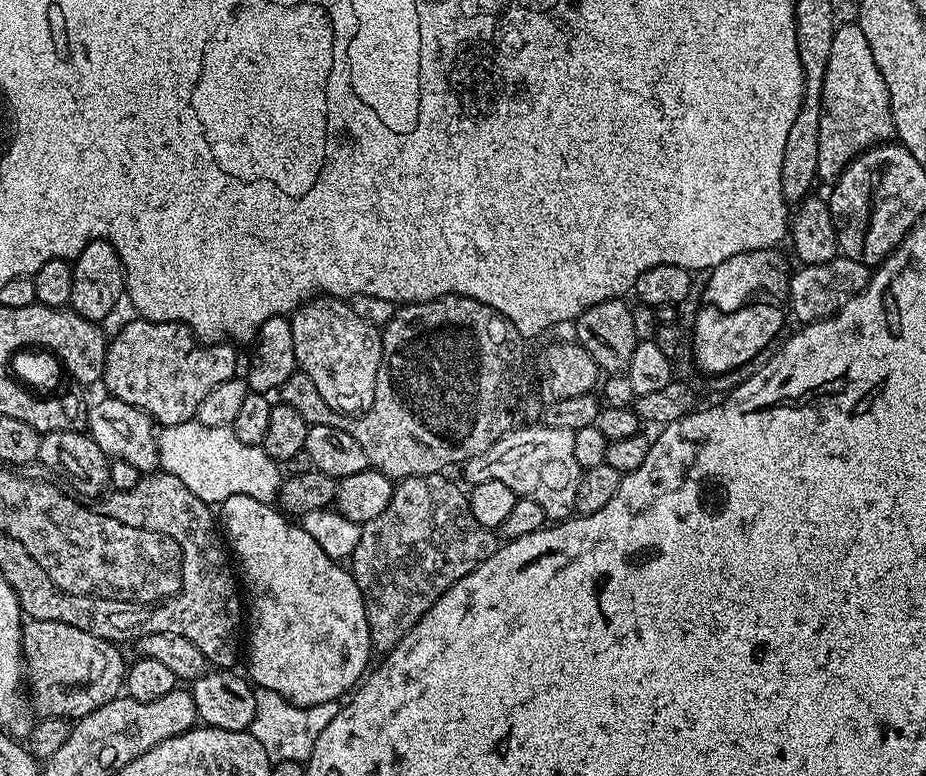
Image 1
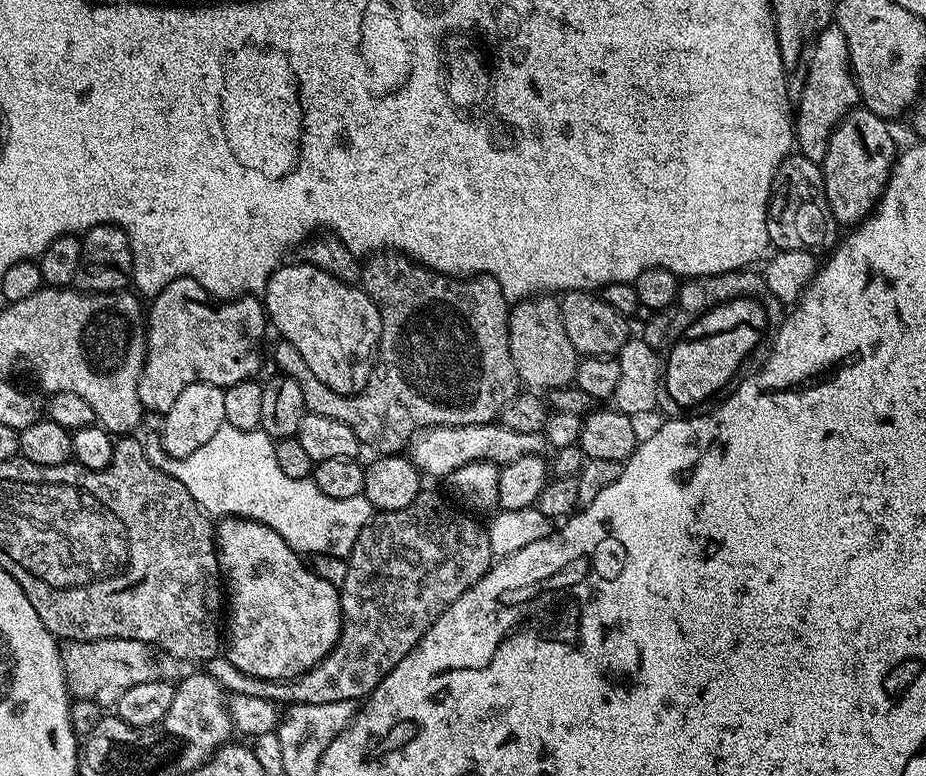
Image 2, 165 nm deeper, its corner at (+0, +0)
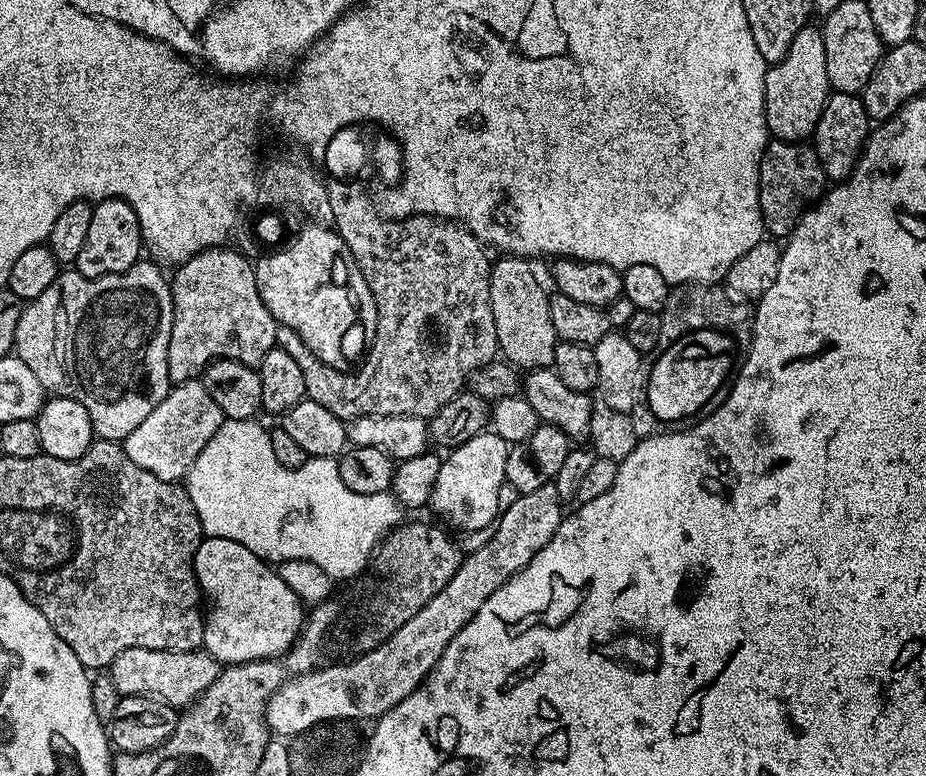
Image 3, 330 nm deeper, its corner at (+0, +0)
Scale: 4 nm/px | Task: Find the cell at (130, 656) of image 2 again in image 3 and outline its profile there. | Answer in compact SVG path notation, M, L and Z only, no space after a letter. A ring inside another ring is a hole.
M145 648L122 650L110 665L110 675L114 686L118 686L121 696L153 696L171 708L183 710L193 704L198 697L218 678L221 665L208 652L159 652Z

